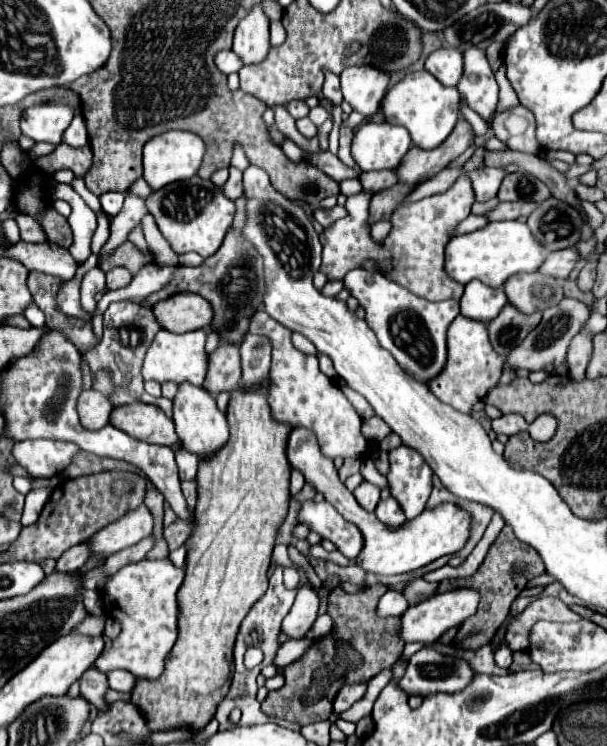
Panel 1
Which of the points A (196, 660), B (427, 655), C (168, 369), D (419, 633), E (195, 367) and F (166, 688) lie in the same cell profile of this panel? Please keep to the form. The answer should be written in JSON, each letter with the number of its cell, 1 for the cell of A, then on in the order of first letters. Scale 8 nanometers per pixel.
{"A":1,"B":2,"C":3,"D":4,"E":3,"F":1}

